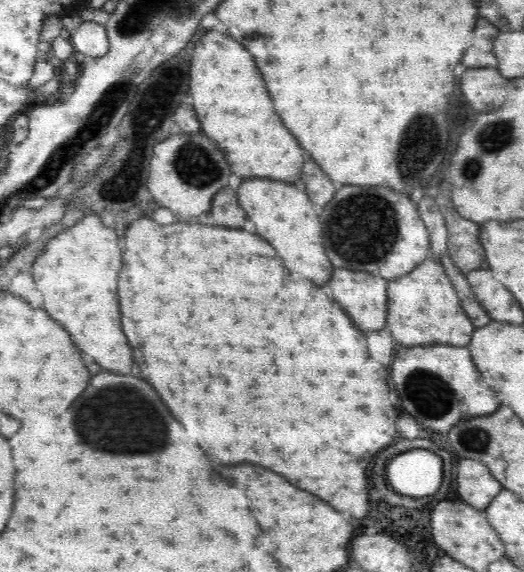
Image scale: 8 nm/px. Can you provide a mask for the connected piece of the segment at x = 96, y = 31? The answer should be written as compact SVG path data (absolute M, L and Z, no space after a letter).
M94 21L82 22L75 32L70 34L70 43L75 51L87 58L101 58L107 54L110 43L104 25Z

